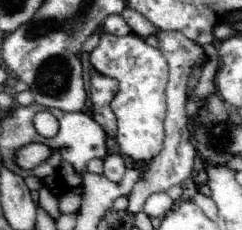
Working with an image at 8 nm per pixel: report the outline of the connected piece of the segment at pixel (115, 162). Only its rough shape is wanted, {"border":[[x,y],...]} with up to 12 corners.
{"border":[[120,156],[104,158],[104,176],[120,182],[126,166]]}

